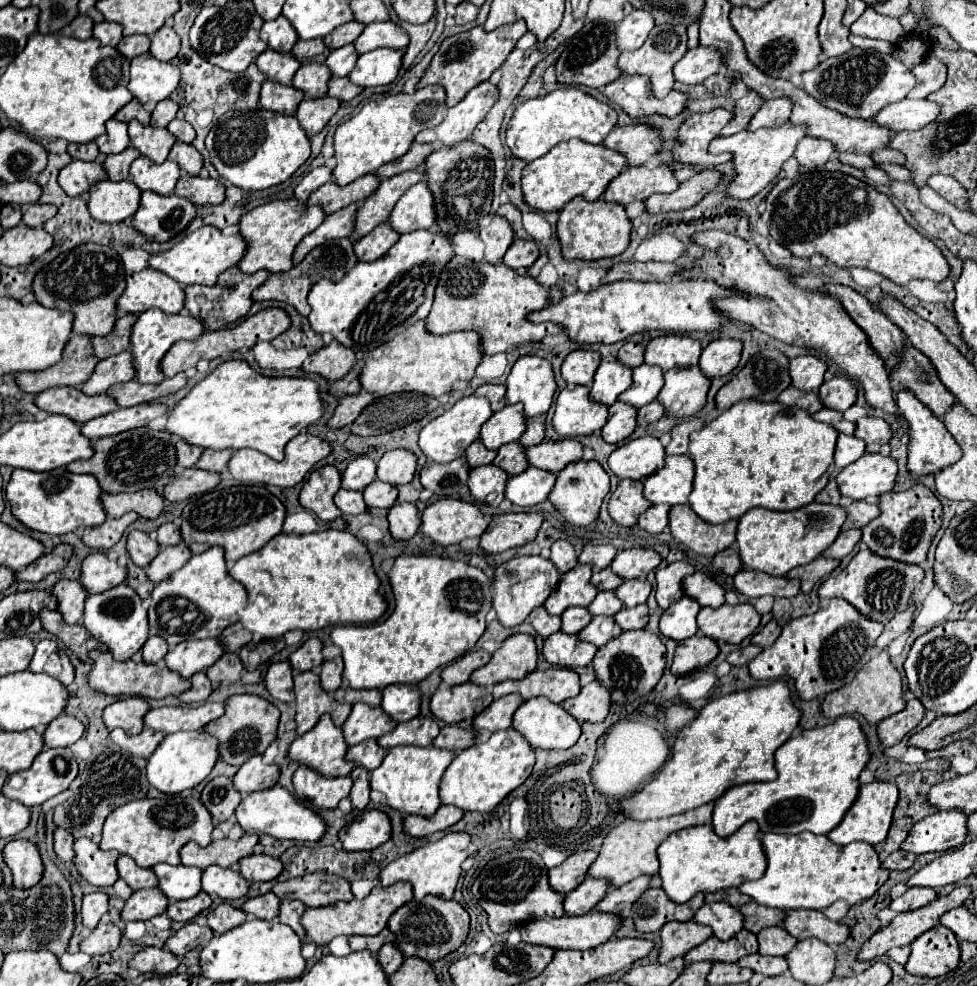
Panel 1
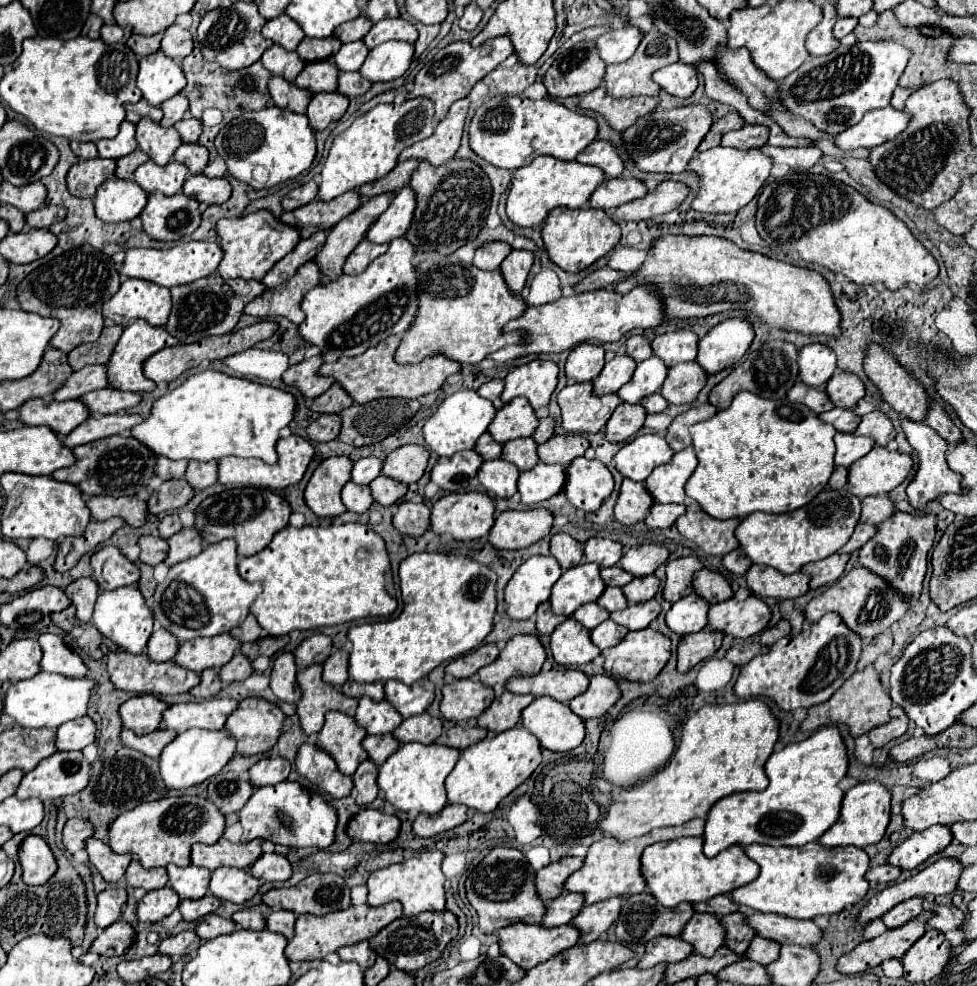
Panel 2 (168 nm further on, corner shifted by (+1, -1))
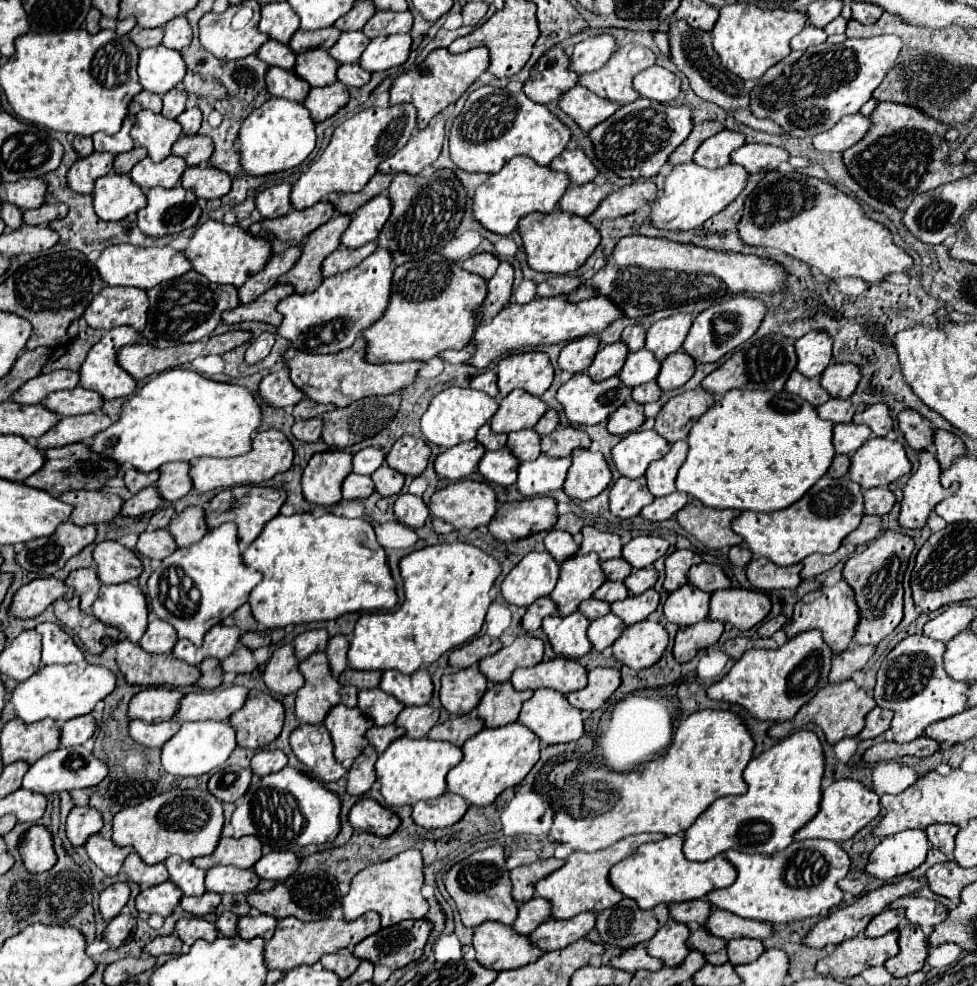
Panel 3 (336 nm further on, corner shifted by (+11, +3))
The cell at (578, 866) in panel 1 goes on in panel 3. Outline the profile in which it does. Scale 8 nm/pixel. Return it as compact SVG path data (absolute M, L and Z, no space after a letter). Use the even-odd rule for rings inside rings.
M551 857L551 859L545 859L545 861L543 859L537 859L533 863L527 863L527 865L521 865L521 867L511 869L509 871L509 879L513 883L513 891L511 891L513 893L513 899L517 903L525 903L525 901L533 899L533 885L539 879L547 877L549 873L557 871L561 865L563 865L561 859Z

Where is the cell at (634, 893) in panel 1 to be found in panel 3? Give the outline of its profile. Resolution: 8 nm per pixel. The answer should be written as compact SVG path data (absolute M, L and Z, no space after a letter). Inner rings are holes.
M579 913L569 921L543 921L529 933L529 941L543 953L563 949L585 937L595 927L595 913Z

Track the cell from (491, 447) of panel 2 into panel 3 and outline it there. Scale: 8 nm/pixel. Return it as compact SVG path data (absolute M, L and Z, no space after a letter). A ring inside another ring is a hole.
M483 425L477 433L477 441L481 441L481 445L487 449L487 451L495 451L495 449L501 449L505 447L507 443L507 435L505 433L493 433L491 431L491 425Z

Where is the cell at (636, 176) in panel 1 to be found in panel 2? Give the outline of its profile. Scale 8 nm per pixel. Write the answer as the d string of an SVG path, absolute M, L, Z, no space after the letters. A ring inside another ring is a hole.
M617 177L605 179L591 195L589 207L599 207L605 211L613 211L623 203L641 199L649 193L647 185L635 177Z

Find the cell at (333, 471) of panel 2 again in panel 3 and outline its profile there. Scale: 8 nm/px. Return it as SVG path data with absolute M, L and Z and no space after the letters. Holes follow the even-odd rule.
M323 451L309 459L303 471L303 495L317 505L335 505L341 501L341 483L353 471L353 455L347 451Z

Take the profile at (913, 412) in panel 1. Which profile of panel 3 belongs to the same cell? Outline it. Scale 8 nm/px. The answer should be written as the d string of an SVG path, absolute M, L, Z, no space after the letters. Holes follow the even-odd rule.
M931 451L927 453L919 453L919 469L911 475L911 479L907 481L905 485L905 499L901 503L901 515L899 515L899 525L905 527L905 529L923 529L933 507L943 501L945 497L949 497L955 493L958 483L953 484L948 489L941 487L941 481L939 481L939 475L941 475L941 467L935 459L935 455Z

